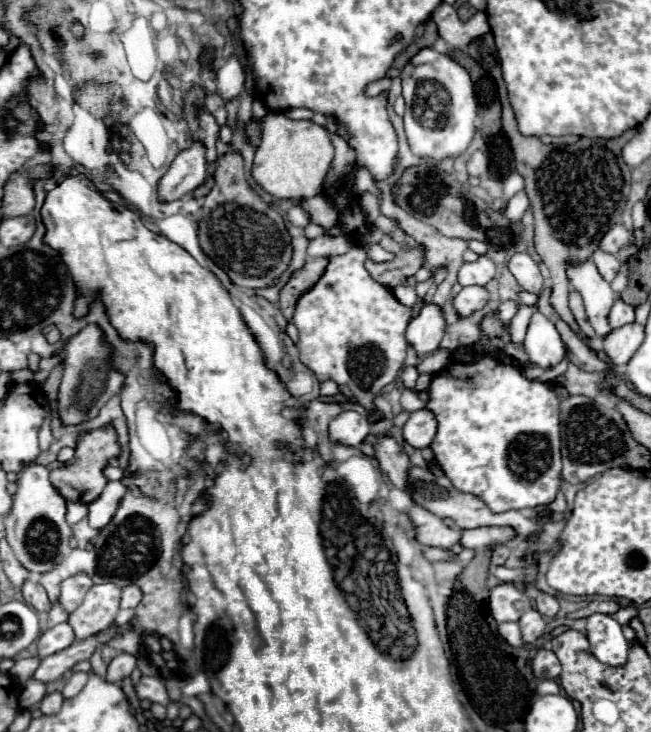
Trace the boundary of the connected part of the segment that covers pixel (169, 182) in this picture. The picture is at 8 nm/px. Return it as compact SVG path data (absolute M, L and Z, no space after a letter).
M196 143L188 149L184 149L166 175L158 181L158 201L168 203L182 199L184 195L192 193L198 185L204 183L206 179L206 149L202 143Z

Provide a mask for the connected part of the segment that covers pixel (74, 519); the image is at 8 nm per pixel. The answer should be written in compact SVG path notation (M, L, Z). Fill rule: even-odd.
M68 503L68 515L66 515L66 519L68 519L70 525L78 523L84 515L88 515L88 507L84 503Z

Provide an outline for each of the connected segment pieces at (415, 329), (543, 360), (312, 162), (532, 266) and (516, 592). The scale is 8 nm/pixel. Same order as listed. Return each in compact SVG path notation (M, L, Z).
M424 305L418 317L414 317L406 331L406 341L418 355L426 355L438 349L444 337L444 315L438 305Z
M538 311L532 315L526 341L524 341L524 351L528 353L530 363L542 369L558 365L566 355L566 347L554 323Z
M268 113L262 123L262 141L254 155L254 181L278 199L300 201L322 193L324 177L334 159L334 145L328 131L312 121L294 121L282 113Z
M516 253L510 259L510 271L514 273L514 277L518 279L520 287L532 293L540 293L540 289L544 287L544 277L542 277L542 269L540 263L536 263L530 255L526 253Z
M500 583L490 591L490 611L498 623L518 621L530 607L528 595L514 583Z

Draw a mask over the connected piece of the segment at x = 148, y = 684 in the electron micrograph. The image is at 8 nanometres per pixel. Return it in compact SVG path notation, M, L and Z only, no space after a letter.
M142 677L140 683L136 685L136 693L140 699L150 699L152 703L160 703L164 707L170 703L170 697L166 693L164 683L154 677Z

